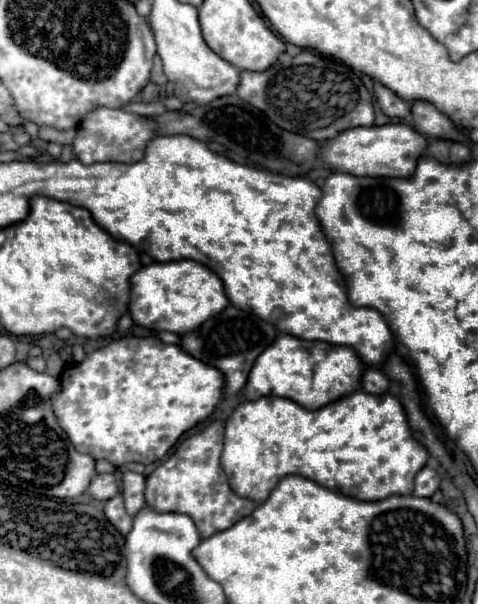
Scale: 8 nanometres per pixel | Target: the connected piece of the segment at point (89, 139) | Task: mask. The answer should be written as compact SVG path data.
M96 108L88 112L80 120L80 142L74 142L74 154L84 162L126 162L132 164L142 158L144 146L150 138L154 138L152 122L144 116L136 116L130 112L114 110L114 108Z

